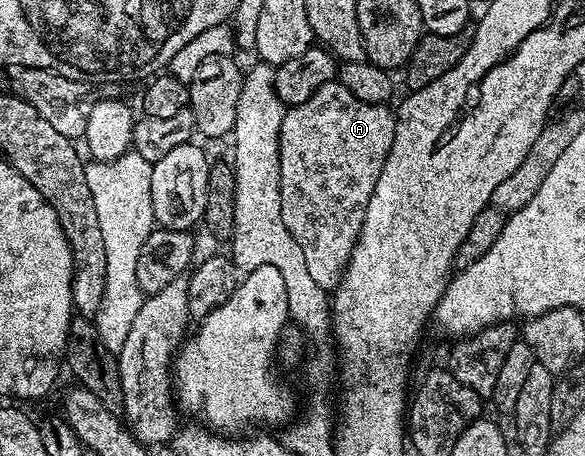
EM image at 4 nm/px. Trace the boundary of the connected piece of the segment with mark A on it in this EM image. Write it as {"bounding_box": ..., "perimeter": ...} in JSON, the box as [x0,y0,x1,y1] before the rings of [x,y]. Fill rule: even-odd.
{"bounding_box":[279,80,397,291],"perimeter":[[[340,80],[325,83],[307,99],[307,103],[286,108],[283,127],[279,131],[279,179],[281,180],[281,214],[287,231],[299,243],[311,279],[327,291],[336,289],[345,274],[351,251],[359,239],[367,203],[379,183],[383,163],[395,139],[397,118],[388,104],[372,105],[355,99]]]}

